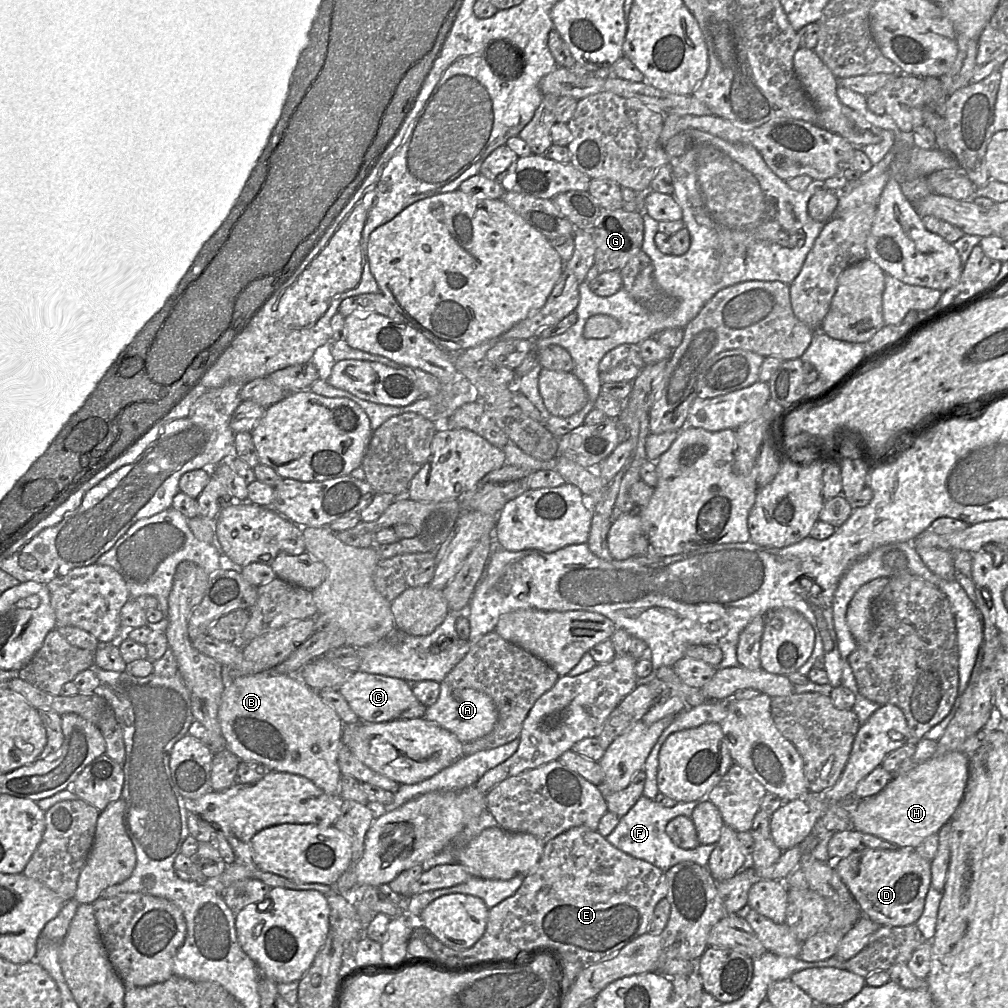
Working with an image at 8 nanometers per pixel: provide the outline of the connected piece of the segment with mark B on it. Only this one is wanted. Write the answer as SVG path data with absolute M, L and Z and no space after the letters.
M260 672L245 676L234 676L229 679L225 685L221 696L221 701L218 709L218 719L221 726L222 735L225 739L226 748L235 754L241 761L254 761L267 766L271 771L285 772L299 775L310 780L316 787L324 793L331 796L339 795L339 782L341 773L337 763L338 750L341 743L341 736L344 724L336 714L336 712L327 704L325 704L318 695L316 690L309 688L295 675L276 674L273 672Z

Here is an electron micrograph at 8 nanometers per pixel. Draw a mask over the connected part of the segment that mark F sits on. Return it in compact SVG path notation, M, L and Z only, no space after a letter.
M642 795L637 803L620 818L615 829L605 838L622 852L649 862L664 872L672 866L686 861L707 867L716 844L700 844L693 849L683 849L677 846L666 833L666 826L672 819L680 815L691 817L693 810L700 802L701 800L678 802L673 807L664 807L654 799Z

